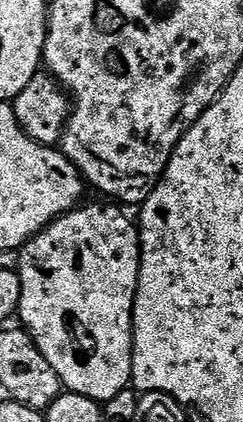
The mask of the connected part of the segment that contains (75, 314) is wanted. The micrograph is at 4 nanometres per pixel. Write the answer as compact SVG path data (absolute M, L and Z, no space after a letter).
M92 203L89 207L81 205L75 211L61 215L60 218L54 220L51 225L45 227L43 231L39 231L36 236L24 244L19 252L20 266L18 268L22 281L22 301L18 319L19 322L24 322L21 323L23 330L27 331L30 338L36 342L42 357L46 357L46 361L50 361L50 369L54 369L54 373L58 373L61 384L67 390L78 393L82 397L90 397L95 403L101 405L107 405L114 397L118 397L118 393L129 390L132 381L132 310L140 276L140 233L137 224L134 222L133 216L131 219L130 216L123 215L116 208L119 206L108 206L112 207L103 207L100 203Z

